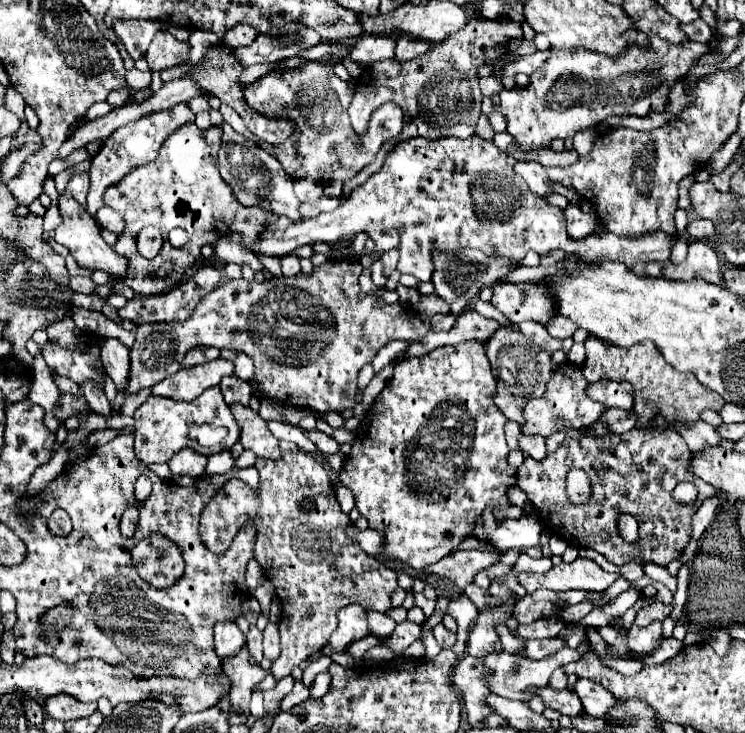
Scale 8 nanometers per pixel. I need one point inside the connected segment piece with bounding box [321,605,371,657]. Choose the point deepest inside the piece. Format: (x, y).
(352, 620)

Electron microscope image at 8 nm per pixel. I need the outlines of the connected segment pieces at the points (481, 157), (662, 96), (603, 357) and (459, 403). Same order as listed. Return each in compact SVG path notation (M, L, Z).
M477 135L469 139L457 139L457 137L441 137L441 139L423 139L413 137L403 143L399 143L385 159L383 167L371 175L365 183L357 185L347 199L339 203L339 207L331 213L321 213L315 219L303 219L291 223L287 217L279 217L275 225L271 225L253 247L253 253L265 253L271 257L289 255L293 249L301 245L311 245L317 241L323 243L337 243L347 241L355 233L367 233L375 241L375 251L383 253L387 249L399 249L403 255L403 261L399 261L397 269L399 273L415 275L419 281L431 281L433 273L433 261L431 261L431 249L441 251L453 251L457 247L475 247L481 249L485 255L505 255L515 261L521 261L527 251L535 251L539 255L549 255L551 251L565 251L577 255L583 263L623 263L629 269L639 261L667 261L671 255L671 247L677 241L677 237L669 237L665 233L653 233L653 235L641 235L637 239L633 237L621 237L615 233L591 233L585 239L571 239L567 235L567 221L559 207L549 205L545 197L539 197L531 193L527 183L513 171L513 167L507 163L505 151L497 149L493 141L485 141Z
M647 33L647 41L651 43L651 47L629 47L627 51L623 51L623 55L615 57L599 55L587 49L551 49L551 57L537 69L537 73L533 73L531 83L527 87L503 89L499 93L501 111L507 119L507 133L515 139L515 145L521 151L533 151L541 147L551 147L553 139L573 139L577 131L599 125L603 119L611 115L645 117L651 111L663 113L669 103L669 89L687 75L687 71L693 67L697 59L709 53L709 47L695 41L687 41L685 45L673 45L655 33Z
M589 335L585 341L585 363L581 367L583 377L587 381L599 381L599 379L619 379L629 381L633 385L633 395L637 403L637 427L657 427L657 429L673 429L677 421L683 423L695 423L699 419L699 413L706 409L720 411L725 405L723 397L707 387L703 387L695 375L681 373L673 369L659 349L651 343L639 343L633 347L615 347L607 345L601 339L595 339L595 335Z
M465 341L465 343L455 345L455 347L437 347L429 355L409 357L409 359L403 359L401 363L397 363L393 377L387 381L385 389L379 393L379 397L375 399L371 409L365 413L363 423L357 431L355 441L353 441L351 453L345 457L343 469L339 471L339 481L353 491L357 509L369 521L369 527L377 529L385 535L383 553L389 555L391 559L399 559L401 563L407 563L407 565L421 571L427 565L437 563L443 557L447 557L447 553L451 553L463 541L463 537L467 533L471 533L475 517L479 517L487 505L491 505L491 507L507 507L509 505L507 489L517 483L517 469L507 465L509 447L505 443L505 431L503 431L503 427L507 423L507 417L493 403L493 395L495 395L495 379L491 375L489 359L483 351L483 343L481 341Z

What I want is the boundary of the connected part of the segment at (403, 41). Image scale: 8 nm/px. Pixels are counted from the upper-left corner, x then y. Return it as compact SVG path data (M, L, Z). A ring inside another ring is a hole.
M399 37L397 39L397 49L395 49L395 59L397 61L409 61L413 57L419 57L429 51L429 43L423 39L411 39L411 37Z

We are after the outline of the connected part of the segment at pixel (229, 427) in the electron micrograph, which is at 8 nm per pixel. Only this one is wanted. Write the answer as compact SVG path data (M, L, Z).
M209 387L193 401L175 401L167 397L149 397L135 411L135 455L145 463L167 463L179 449L191 447L199 453L213 455L229 449L239 439L239 425L229 405L223 401L219 387Z

